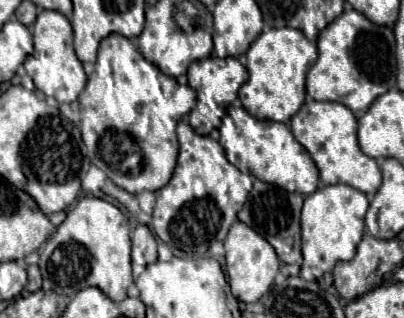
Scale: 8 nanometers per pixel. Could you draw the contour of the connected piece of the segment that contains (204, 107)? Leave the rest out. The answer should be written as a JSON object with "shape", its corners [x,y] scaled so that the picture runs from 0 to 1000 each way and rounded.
{"shape":[[[520,176],[520,182],[480,195],[465,214],[465,264],[485,283],[490,321],[485,321],[480,346],[470,352],[470,396],[490,421],[520,421],[520,409],[545,403],[550,371],[559,365],[559,340],[584,314],[589,283],[609,252],[614,252],[614,226],[584,182]]]}

